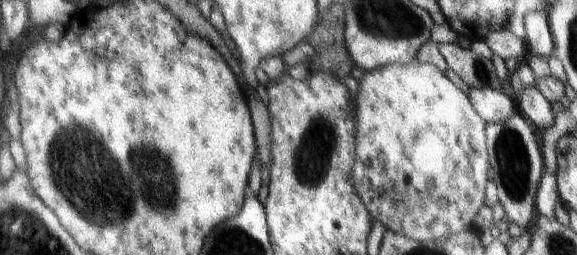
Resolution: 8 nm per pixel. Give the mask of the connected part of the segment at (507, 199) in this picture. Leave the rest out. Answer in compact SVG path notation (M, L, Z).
M521 114L511 115L503 124L486 124L486 150L489 159L489 180L493 180L506 219L523 229L536 220L536 194L545 171L541 142L537 128Z

